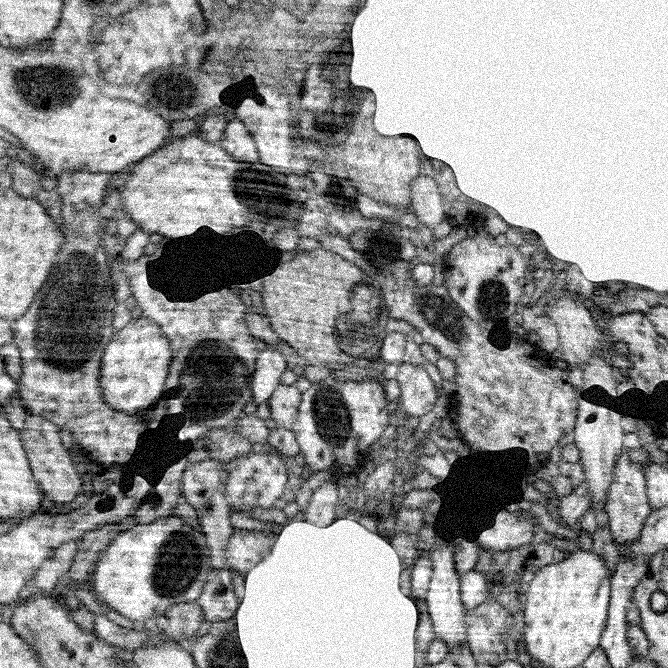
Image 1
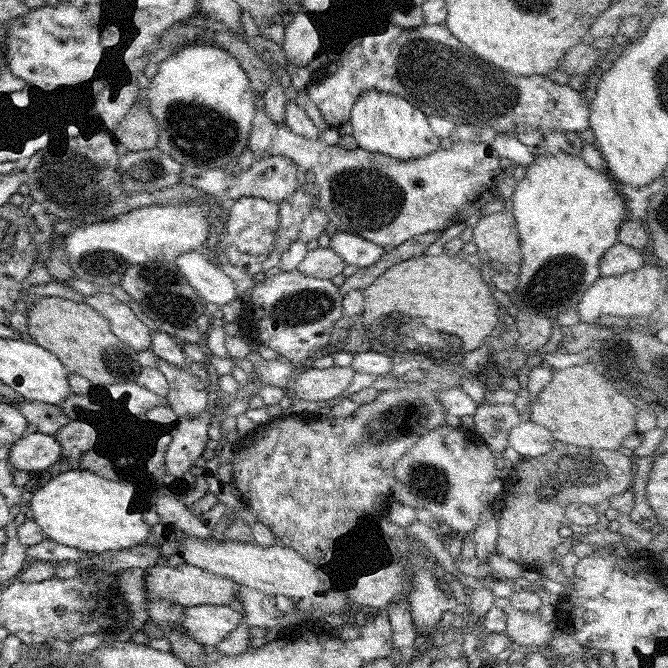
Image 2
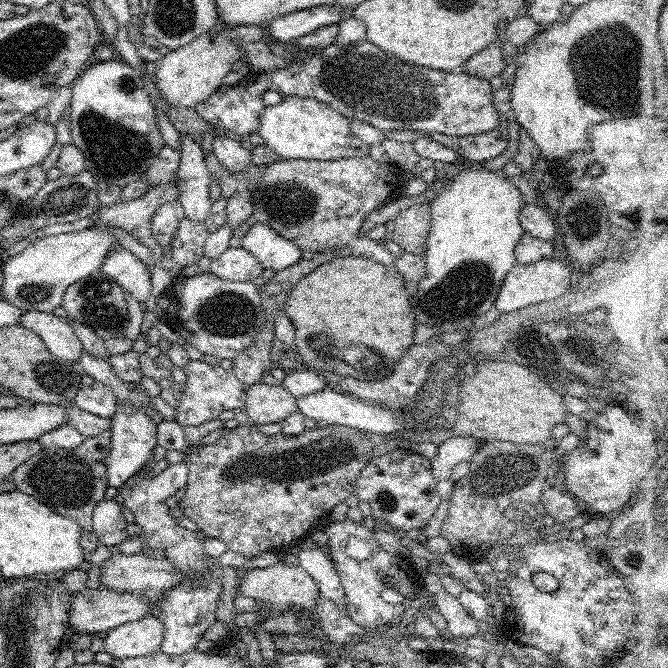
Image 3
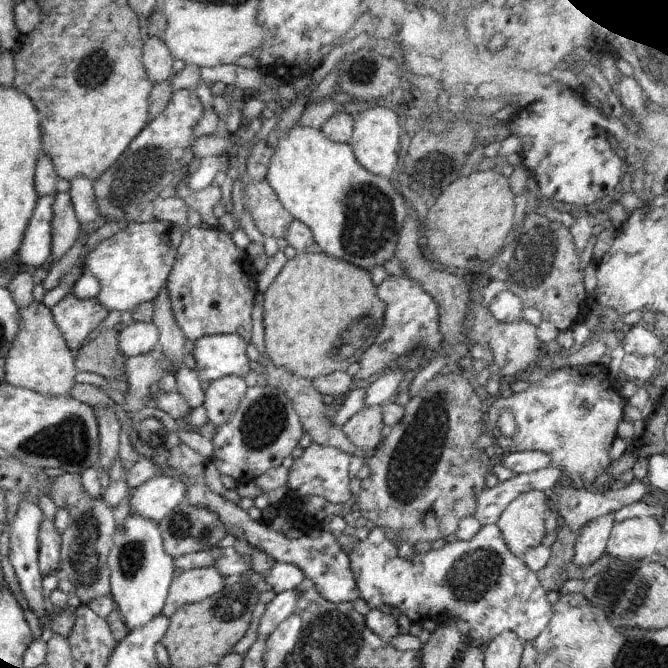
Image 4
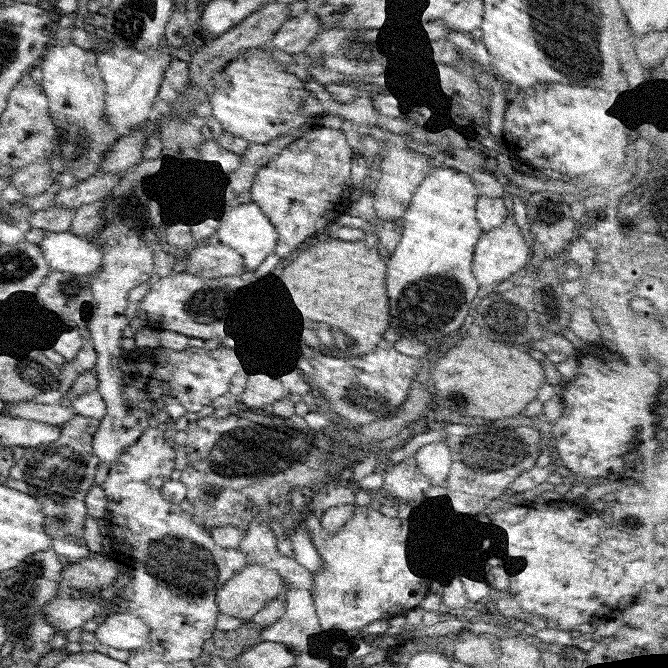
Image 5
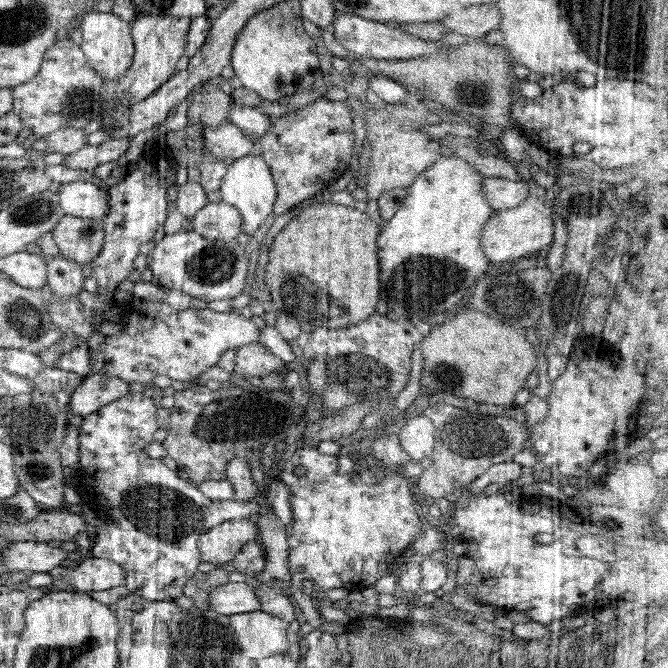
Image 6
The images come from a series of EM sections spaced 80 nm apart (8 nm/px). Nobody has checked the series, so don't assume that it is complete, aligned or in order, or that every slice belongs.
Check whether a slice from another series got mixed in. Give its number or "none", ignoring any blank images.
none

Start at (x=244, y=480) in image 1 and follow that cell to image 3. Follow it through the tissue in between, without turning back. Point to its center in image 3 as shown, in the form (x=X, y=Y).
(x=164, y=221)

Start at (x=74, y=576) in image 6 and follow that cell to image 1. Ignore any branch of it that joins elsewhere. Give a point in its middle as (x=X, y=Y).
(x=664, y=490)

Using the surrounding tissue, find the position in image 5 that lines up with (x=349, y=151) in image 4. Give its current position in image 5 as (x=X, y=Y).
(x=480, y=238)

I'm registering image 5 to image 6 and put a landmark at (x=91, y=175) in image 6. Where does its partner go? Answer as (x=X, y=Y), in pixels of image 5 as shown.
(x=63, y=223)

